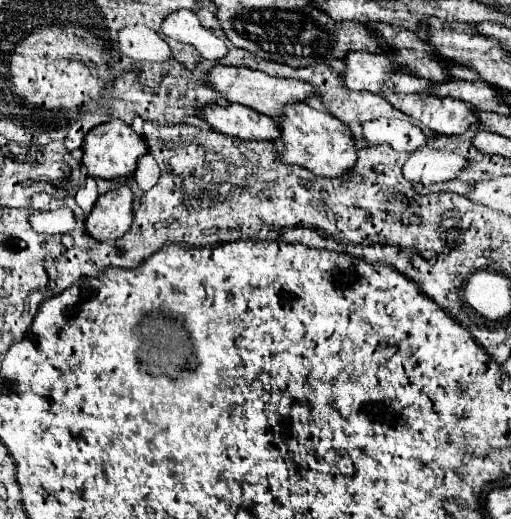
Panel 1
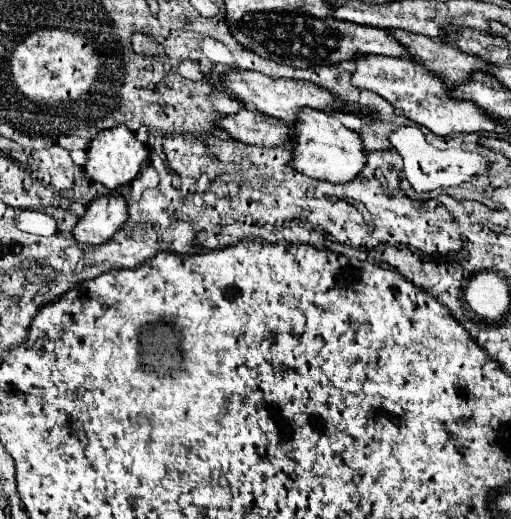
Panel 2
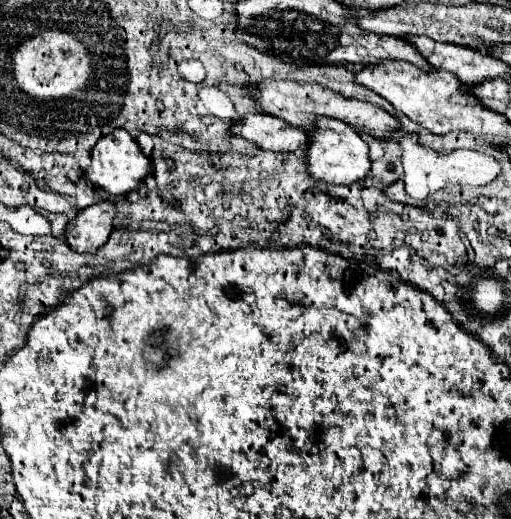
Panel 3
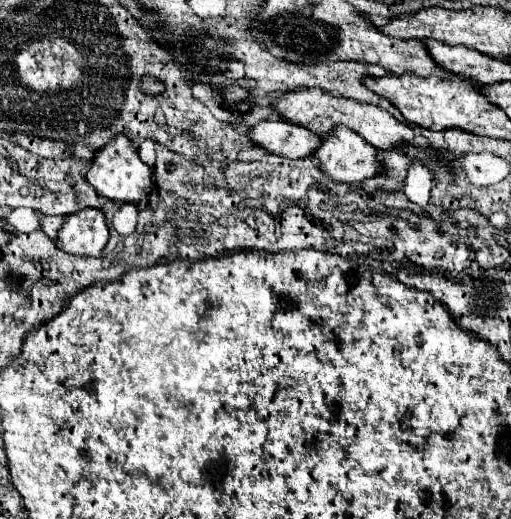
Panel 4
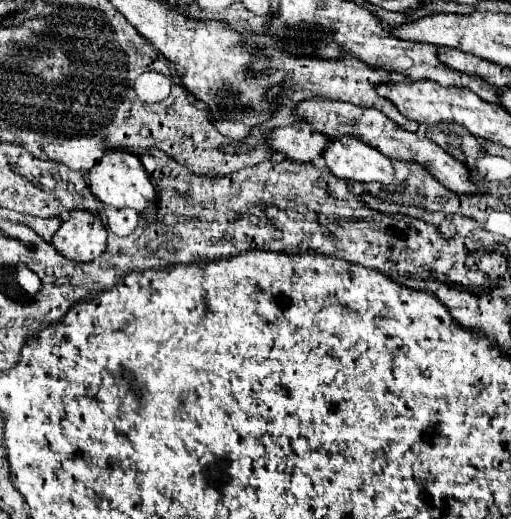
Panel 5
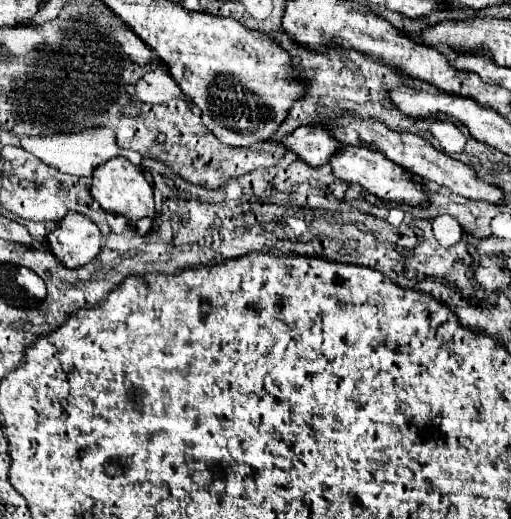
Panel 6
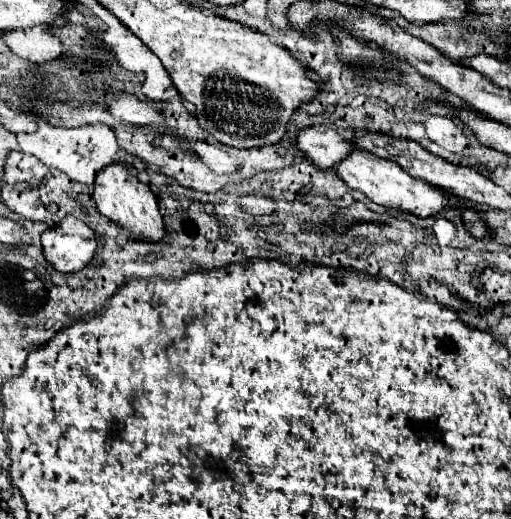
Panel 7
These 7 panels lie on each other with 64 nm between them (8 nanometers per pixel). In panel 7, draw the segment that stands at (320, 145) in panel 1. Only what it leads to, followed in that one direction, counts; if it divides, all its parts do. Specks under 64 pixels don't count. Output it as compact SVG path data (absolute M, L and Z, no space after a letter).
M352 150L336 166L336 174L346 182L346 186L350 186L352 190L364 192L372 202L382 204L382 206L388 206L388 208L412 212L416 216L432 216L432 214L438 214L440 210L444 210L450 204L450 200L440 192L440 188L430 186L424 180L412 178L396 162L386 160L386 158L380 158L380 156L370 154L370 152L364 152L364 150Z

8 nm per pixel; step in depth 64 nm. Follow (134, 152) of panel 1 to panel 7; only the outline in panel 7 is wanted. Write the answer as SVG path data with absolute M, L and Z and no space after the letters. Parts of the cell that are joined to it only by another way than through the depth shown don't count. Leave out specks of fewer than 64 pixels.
M114 162L96 174L92 198L96 200L100 214L104 214L112 222L120 224L122 228L130 230L130 234L134 234L136 238L162 240L164 222L158 212L158 200L156 200L154 192L150 190L150 186L140 182L126 162Z

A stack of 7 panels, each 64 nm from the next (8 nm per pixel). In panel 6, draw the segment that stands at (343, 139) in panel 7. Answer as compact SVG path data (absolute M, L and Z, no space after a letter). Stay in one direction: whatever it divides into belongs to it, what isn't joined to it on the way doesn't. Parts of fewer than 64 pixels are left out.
M308 124L298 126L294 132L286 134L282 138L282 146L288 152L294 152L300 160L304 160L310 166L322 166L328 162L328 156L336 152L338 142L328 136L328 130L320 124Z

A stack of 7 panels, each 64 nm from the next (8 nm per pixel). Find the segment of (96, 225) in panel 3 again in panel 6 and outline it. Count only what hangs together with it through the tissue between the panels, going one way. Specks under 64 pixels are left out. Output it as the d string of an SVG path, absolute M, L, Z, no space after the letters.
M68 212L58 222L58 228L48 234L52 254L56 254L68 268L88 264L100 254L102 232L100 228L80 212Z

